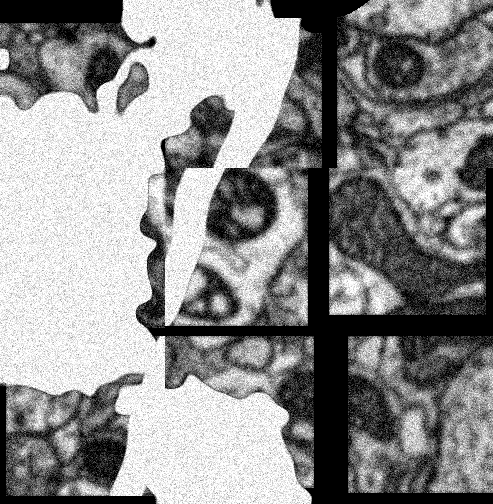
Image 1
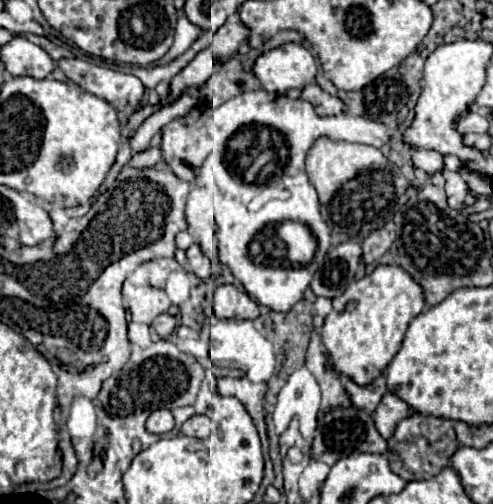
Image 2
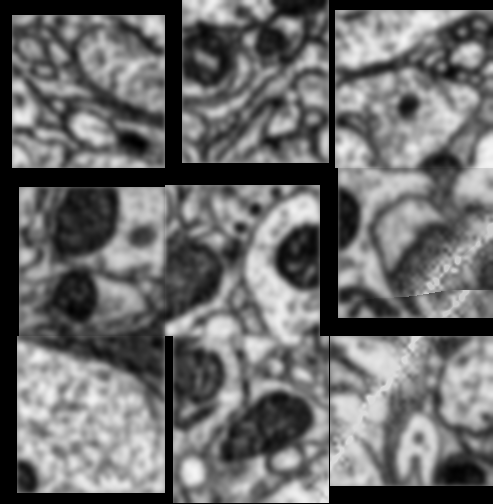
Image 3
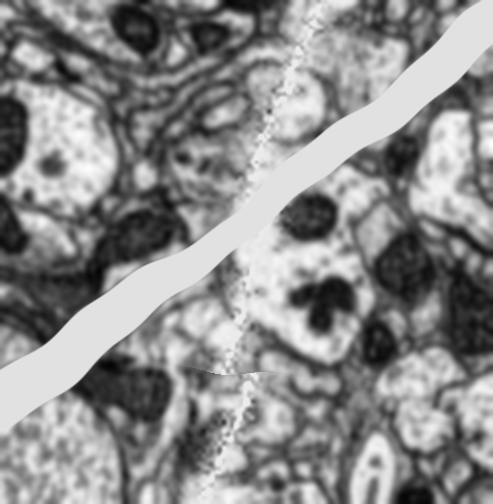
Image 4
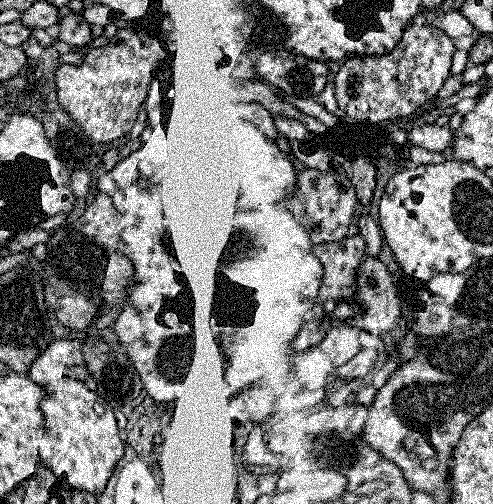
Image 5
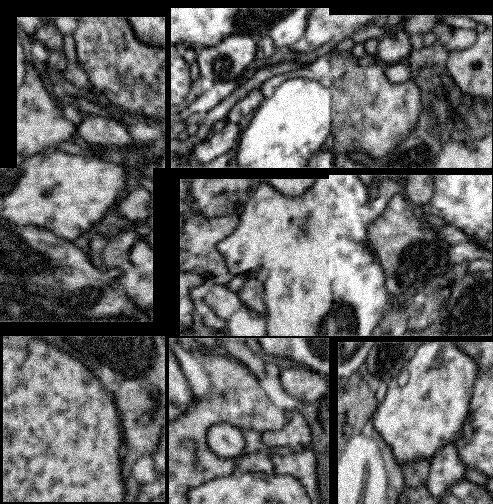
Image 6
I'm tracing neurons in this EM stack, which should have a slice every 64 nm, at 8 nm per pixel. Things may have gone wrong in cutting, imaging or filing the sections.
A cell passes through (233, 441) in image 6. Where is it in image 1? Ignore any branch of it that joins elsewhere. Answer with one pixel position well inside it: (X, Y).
(302, 431)

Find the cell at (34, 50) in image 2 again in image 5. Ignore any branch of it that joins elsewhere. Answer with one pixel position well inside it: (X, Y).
(430, 138)

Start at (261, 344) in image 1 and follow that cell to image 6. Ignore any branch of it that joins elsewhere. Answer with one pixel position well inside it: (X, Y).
(303, 384)

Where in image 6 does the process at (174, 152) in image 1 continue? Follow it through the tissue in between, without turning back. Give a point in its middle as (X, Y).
(291, 124)

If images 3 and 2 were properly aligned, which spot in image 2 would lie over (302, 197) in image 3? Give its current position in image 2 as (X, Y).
(251, 95)

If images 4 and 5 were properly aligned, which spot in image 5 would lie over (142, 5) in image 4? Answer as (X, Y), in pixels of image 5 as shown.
(349, 64)

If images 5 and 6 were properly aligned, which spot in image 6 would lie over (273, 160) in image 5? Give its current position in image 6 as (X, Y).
(262, 132)

